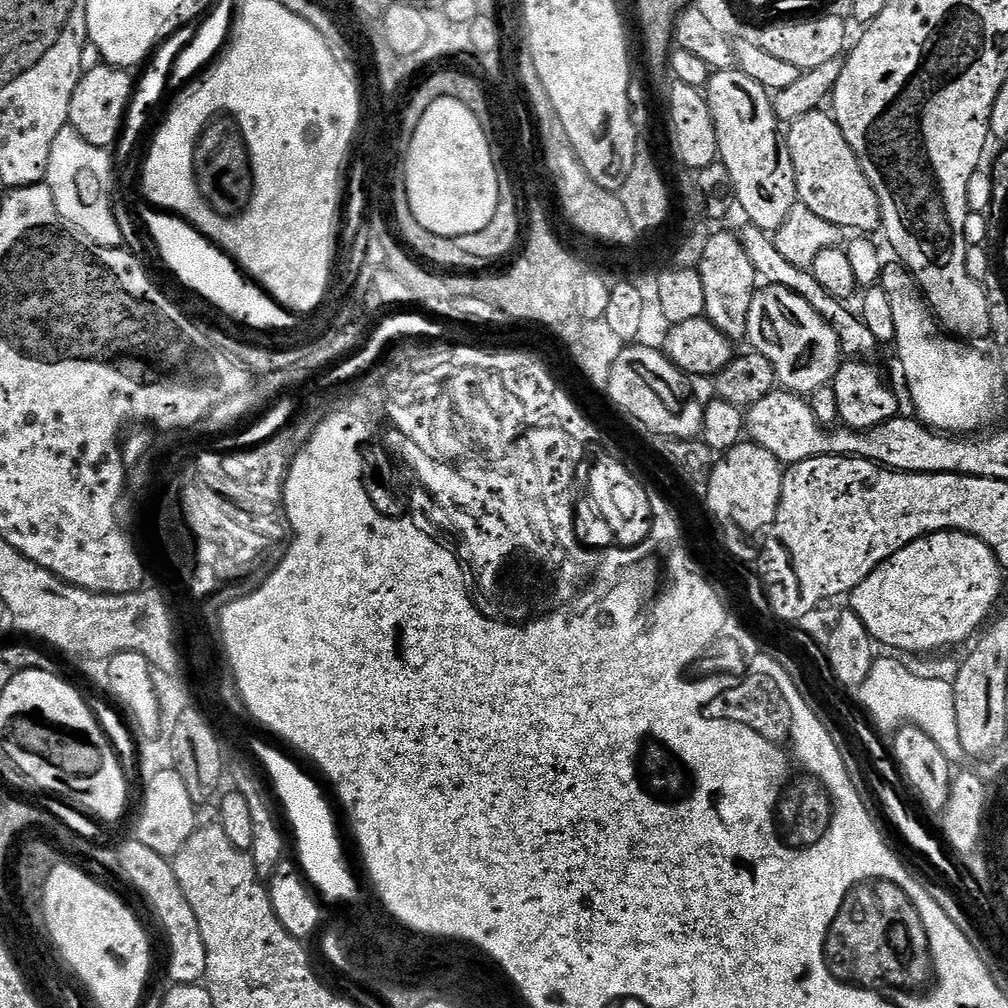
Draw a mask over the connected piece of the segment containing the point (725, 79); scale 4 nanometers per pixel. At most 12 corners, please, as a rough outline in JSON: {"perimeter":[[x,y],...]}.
{"perimeter":[[735,66],[706,95],[747,223],[774,234],[798,201],[767,88]]}

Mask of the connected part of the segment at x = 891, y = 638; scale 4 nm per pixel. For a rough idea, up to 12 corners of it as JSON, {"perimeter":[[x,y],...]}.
{"perimeter":[[935,532],[850,593],[877,645],[936,652],[981,631],[1005,569]]}

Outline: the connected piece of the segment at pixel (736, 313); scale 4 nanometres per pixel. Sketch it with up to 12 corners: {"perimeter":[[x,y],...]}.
{"perimeter":[[713,231],[698,271],[704,316],[743,341],[758,277],[735,231]]}

